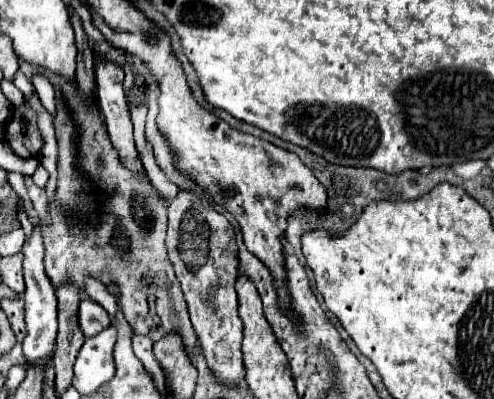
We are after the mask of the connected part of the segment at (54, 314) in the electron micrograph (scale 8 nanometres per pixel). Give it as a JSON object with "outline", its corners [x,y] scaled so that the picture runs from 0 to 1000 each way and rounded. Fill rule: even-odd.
{"outline":[[[77,581],[65,586],[65,596],[49,612],[49,702],[53,702],[53,732],[49,732],[49,762],[53,762],[53,822],[57,842],[49,847],[49,892],[57,907],[77,907],[105,892],[105,877],[113,867],[113,837],[117,837],[117,777],[113,777],[113,737],[109,717],[97,702],[85,647],[89,647],[89,617]]]}

